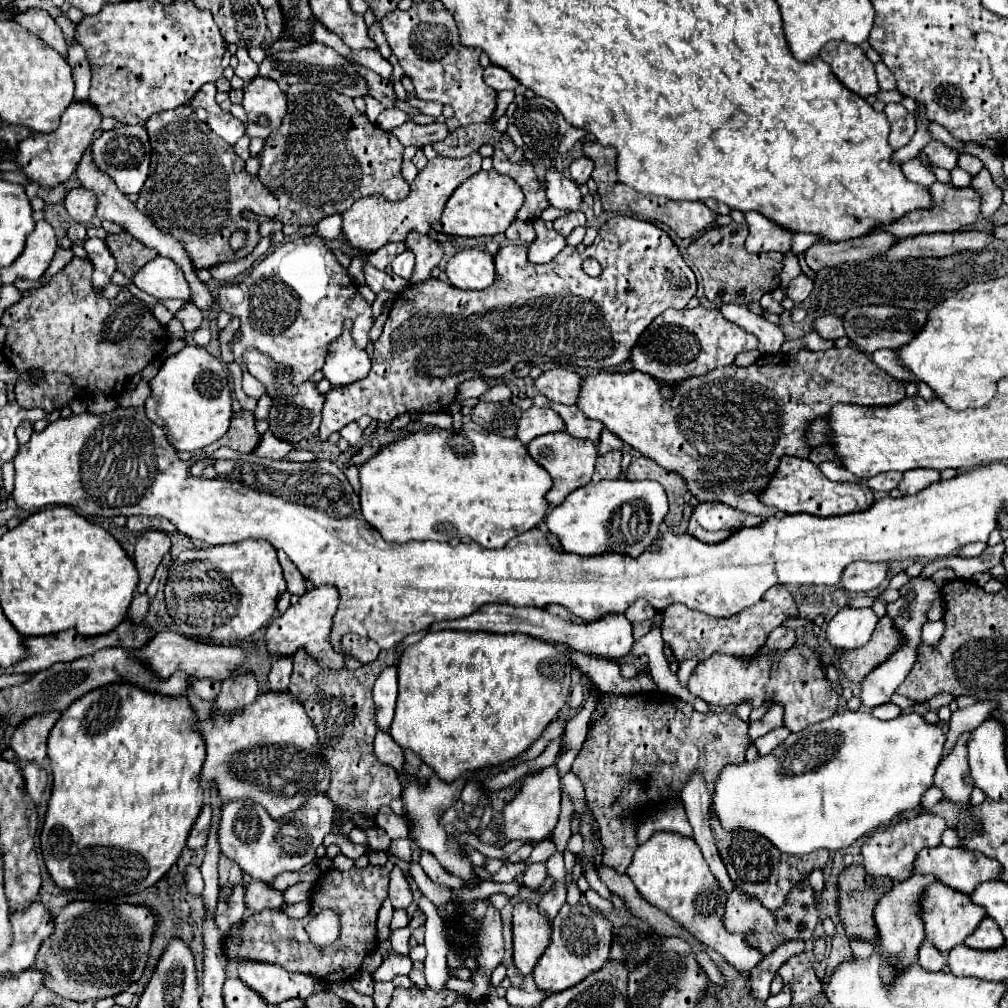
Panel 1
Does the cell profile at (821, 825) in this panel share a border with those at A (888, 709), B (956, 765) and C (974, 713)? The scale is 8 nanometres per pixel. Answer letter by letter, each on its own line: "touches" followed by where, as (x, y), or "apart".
A: touches (885, 720)
B: touches (936, 770)
C: touches (944, 744)

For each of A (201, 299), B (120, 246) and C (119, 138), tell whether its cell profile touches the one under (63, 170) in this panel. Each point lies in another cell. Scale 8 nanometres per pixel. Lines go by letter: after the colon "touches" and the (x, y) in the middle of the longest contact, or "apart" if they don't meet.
A: touches (81, 158)
B: apart
C: touches (94, 139)

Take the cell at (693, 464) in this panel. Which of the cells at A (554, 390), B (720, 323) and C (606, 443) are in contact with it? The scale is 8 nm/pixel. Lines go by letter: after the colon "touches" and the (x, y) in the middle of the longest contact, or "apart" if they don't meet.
A: touches (579, 390)
B: touches (704, 374)
C: touches (614, 434)

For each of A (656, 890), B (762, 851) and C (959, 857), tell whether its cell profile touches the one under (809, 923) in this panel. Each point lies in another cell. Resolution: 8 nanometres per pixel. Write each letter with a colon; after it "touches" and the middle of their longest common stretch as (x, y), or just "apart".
A: touches (737, 933)
B: touches (761, 902)
C: apart

